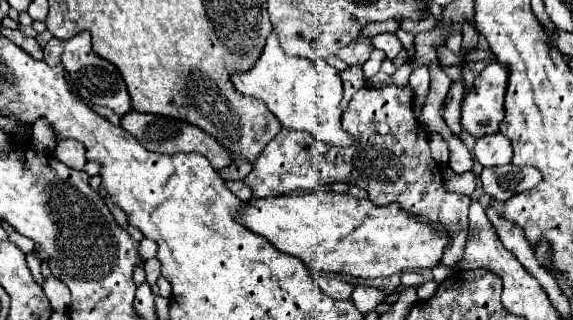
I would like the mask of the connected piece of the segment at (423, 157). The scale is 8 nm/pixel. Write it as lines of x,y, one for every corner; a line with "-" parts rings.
362,87
342,115
342,127
354,139
354,145
334,147
310,137
306,131
282,127
280,133
256,157
244,183
252,187
254,197
310,191
336,181
366,187
368,199
376,205
388,205
396,201
402,205
402,209
414,213
416,217
426,217
430,223
446,225
452,243
450,253
442,257
442,265
458,269
468,237
470,197
448,193
444,189
440,167
428,149
428,133
422,131
420,135
413,100
414,92
410,87

